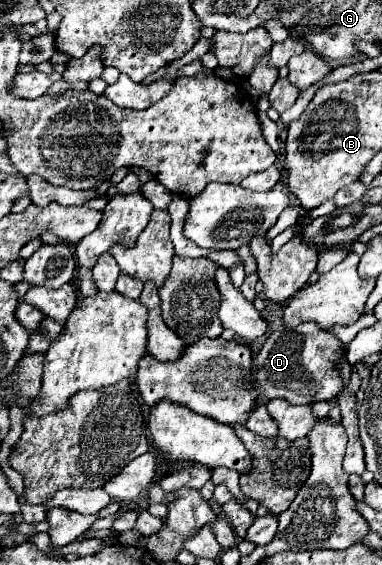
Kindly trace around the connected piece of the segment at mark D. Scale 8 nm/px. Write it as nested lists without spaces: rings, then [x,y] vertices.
[[[301,323],[295,329],[279,327],[269,335],[265,345],[255,355],[255,361],[253,361],[255,387],[267,399],[279,397],[293,405],[309,405],[309,403],[317,403],[317,401],[337,399],[337,395],[341,393],[341,371],[337,371],[337,363],[341,363],[345,351],[347,351],[347,347],[333,333],[319,329],[315,323]]]

